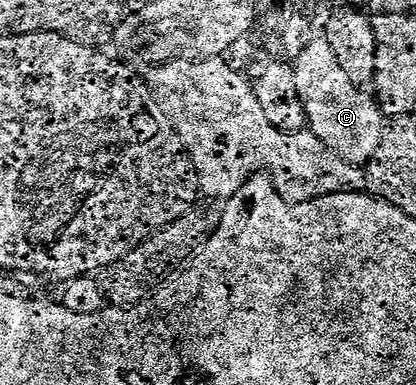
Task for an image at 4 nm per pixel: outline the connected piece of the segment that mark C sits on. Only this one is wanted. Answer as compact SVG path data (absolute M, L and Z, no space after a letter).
M324 36L307 43L292 62L295 71L295 87L299 87L299 99L303 99L305 119L308 128L335 155L347 159L352 165L366 166L369 160L379 151L383 114L381 106L366 90L355 87L351 78L339 67L335 51Z

